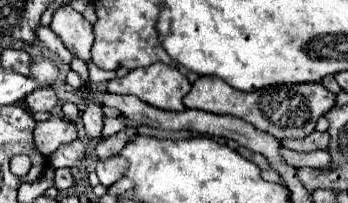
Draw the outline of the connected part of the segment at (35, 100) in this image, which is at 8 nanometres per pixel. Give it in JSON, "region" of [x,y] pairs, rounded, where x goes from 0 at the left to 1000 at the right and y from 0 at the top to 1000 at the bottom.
{"region":[[[118,433],[89,453],[72,502],[83,512],[89,542],[112,542],[112,552],[147,552],[164,522],[164,453],[152,433]]]}

